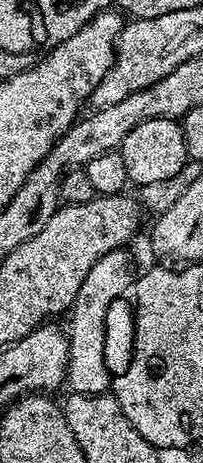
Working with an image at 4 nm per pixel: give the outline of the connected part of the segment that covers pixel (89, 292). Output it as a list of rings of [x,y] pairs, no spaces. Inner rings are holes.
[[[126,247],[115,248],[101,257],[89,274],[85,274],[85,282],[81,282],[81,290],[77,290],[77,298],[69,309],[71,328],[67,344],[70,358],[67,359],[66,383],[71,392],[101,396],[112,387],[113,377],[105,366],[105,318],[110,304],[122,297],[133,284],[131,256],[127,251]]]

